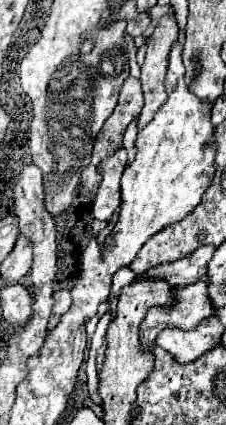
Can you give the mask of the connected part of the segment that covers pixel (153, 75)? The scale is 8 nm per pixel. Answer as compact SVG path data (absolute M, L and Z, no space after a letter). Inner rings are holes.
M162 16L154 34L150 36L146 48L146 60L142 64L142 90L144 90L144 108L138 116L138 130L150 122L150 110L158 110L164 104L164 74L168 66L168 52L178 40L178 26L172 16Z

